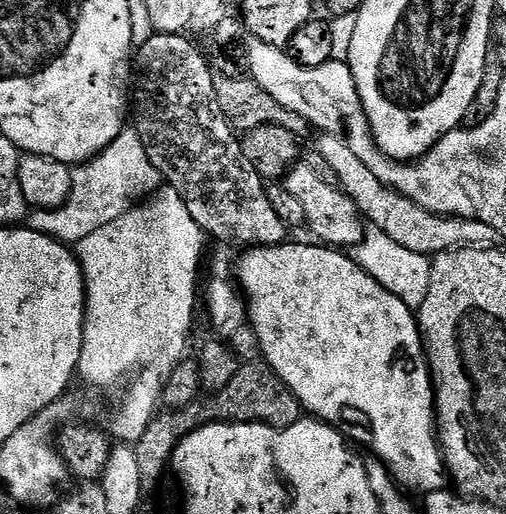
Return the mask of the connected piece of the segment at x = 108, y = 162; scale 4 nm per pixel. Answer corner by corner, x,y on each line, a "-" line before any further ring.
125,129
117,141
88,163
72,170
73,190
63,207
37,209
29,217
33,231
44,232
59,242
76,245
101,227
119,219
137,202
155,193
162,184
163,175
154,167
147,148
135,129

